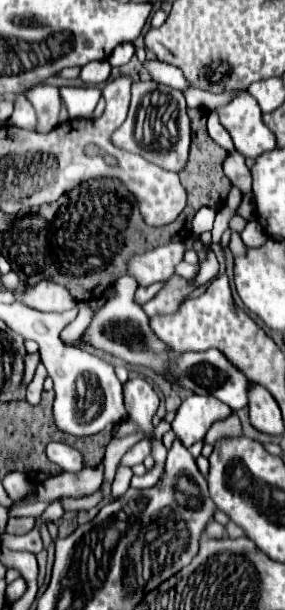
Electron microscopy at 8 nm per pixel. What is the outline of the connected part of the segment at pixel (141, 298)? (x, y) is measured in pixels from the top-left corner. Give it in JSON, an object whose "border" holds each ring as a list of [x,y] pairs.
{"border":[[[157,282],[147,287],[138,287],[135,292],[135,301],[143,305],[150,301],[164,286],[163,282]]]}

